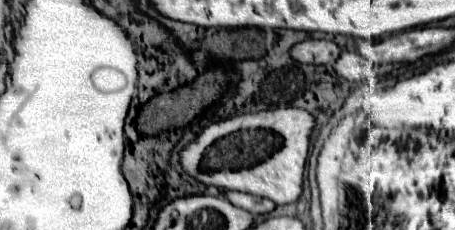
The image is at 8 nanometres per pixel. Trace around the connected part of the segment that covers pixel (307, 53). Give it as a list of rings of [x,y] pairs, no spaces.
[[[304,40],[300,44],[294,44],[290,48],[290,58],[300,62],[300,64],[332,64],[338,54],[340,54],[340,48],[330,42],[330,40]]]

